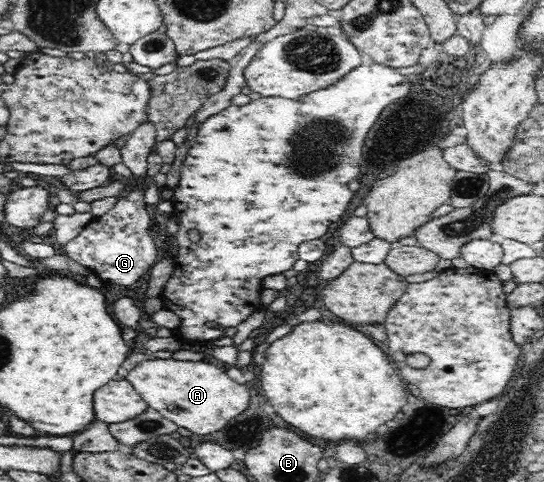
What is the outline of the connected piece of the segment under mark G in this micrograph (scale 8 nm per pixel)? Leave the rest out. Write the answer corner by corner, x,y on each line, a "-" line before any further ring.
145,176
142,188
130,192
128,196
118,199
113,209
102,216
94,218
80,232
76,239
65,245
66,254
85,266
90,272
99,277
105,285
132,286
136,284
158,260
158,248
148,234
150,216
146,211
144,192
154,178

